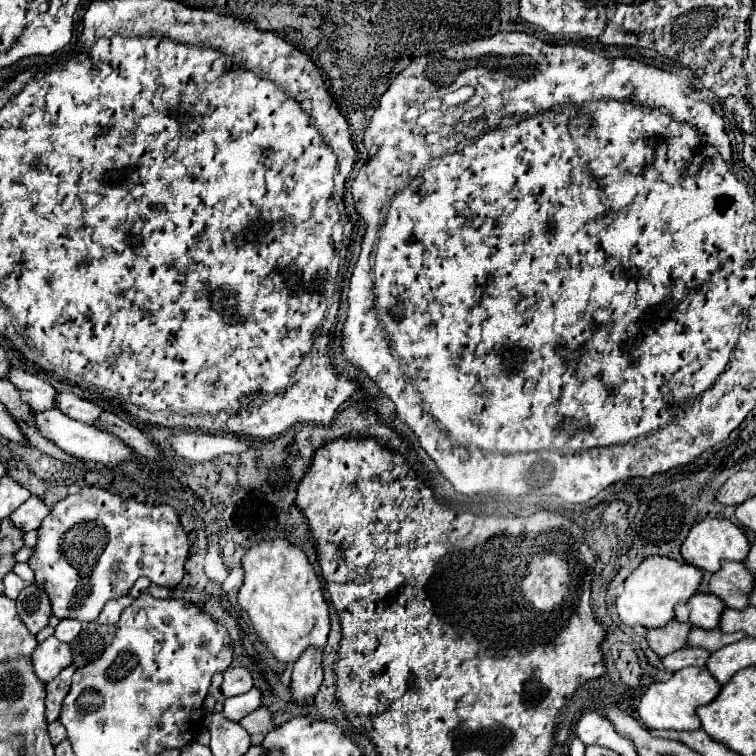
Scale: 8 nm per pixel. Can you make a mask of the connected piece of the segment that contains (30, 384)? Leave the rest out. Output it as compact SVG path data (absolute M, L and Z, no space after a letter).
M14 367L10 371L10 381L20 389L22 399L32 407L32 411L48 411L56 407L56 389L44 379Z

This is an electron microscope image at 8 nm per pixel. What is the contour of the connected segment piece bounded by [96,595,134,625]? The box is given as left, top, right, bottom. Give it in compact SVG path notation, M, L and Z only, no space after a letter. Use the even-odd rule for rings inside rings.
M124 595L124 597L120 597L120 599L108 601L96 621L98 621L98 623L104 623L104 625L114 625L114 623L118 623L120 613L122 613L132 601L134 601L134 599L132 599L130 595Z

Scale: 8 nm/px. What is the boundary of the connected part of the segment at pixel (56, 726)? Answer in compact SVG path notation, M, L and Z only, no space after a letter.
M54 721L54 723L48 723L48 733L50 733L50 739L52 739L52 745L58 745L60 741L66 739L66 729L60 721Z

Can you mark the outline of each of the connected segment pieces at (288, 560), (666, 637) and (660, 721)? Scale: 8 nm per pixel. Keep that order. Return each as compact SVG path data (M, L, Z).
M264 539L254 543L248 553L242 557L244 565L244 585L238 591L238 603L248 613L250 623L258 639L268 647L278 663L294 663L308 647L324 649L326 637L330 631L330 615L328 605L322 595L320 581L308 563L308 557L302 549L290 545L286 539Z
M672 621L668 623L668 627L660 627L660 629L648 629L646 631L646 641L648 647L658 655L664 657L672 651L678 651L682 647L686 647L686 635L692 627L688 623L680 623L680 621Z
M686 667L676 671L664 683L652 683L640 699L638 715L648 729L676 729L676 731L700 729L696 707L710 703L718 695L718 691L720 683L708 673L706 667Z

